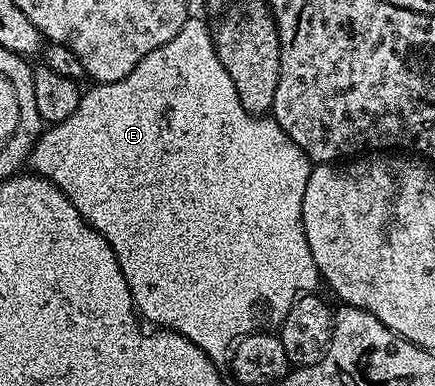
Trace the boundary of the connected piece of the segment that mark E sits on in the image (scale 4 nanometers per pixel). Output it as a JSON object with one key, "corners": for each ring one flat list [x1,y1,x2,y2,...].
{"corners":[[188,18,165,42,165,46,157,46,153,54,145,54,141,62,125,78,108,84,96,83,79,97,77,110,65,118,65,122,44,127,39,139,31,147,29,168,32,173,52,180,77,206,81,218,89,226,93,226,113,246,113,254,117,254,117,262,121,266,121,274,131,291,131,303,138,315,148,325,158,326,189,338,209,359,223,362,237,341,248,333,256,331,259,315,263,308,268,308,277,318,283,318,303,293,314,293,321,284,317,266,313,262,313,254,309,250,309,242,305,238,305,226,301,218,301,202,305,198,305,186,309,182,313,162,294,144,281,130,281,126,270,115,254,116,241,106,241,98,237,98,237,86,233,86,233,78,229,78,229,70,221,66,221,58,217,58,215,41,209,31,209,24,203,20]]}

